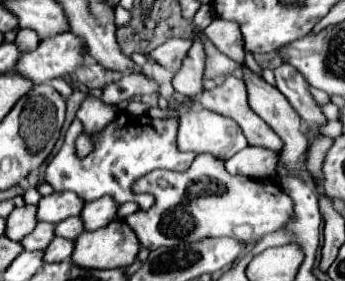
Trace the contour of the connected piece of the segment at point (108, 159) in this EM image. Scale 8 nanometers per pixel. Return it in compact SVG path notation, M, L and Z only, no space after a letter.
M119 111L103 131L91 135L93 151L87 157L77 157L75 141L79 135L83 135L83 125L75 119L67 129L61 151L47 165L45 181L49 181L55 191L73 191L85 201L95 201L103 195L111 195L117 203L135 201L141 205L141 209L149 209L153 205L153 197L149 193L135 193L133 183L155 169L185 171L195 159L195 153L183 153L177 149L177 119L173 117L153 119L149 115L135 117L127 111Z

